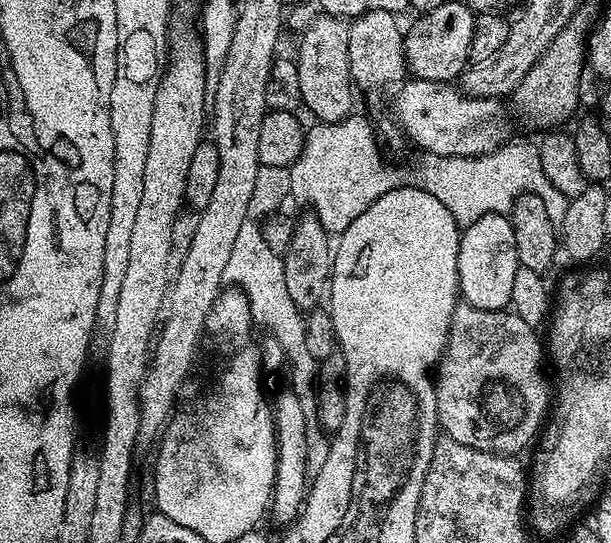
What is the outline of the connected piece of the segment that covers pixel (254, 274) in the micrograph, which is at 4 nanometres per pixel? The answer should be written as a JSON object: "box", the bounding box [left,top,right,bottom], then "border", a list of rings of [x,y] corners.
{"box":[223,165,320,420],"border":[[[260,165],[257,173],[257,179],[254,180],[253,195],[250,196],[249,207],[247,209],[248,218],[242,222],[241,230],[238,231],[237,239],[234,240],[233,251],[230,252],[229,263],[226,264],[226,269],[223,273],[223,280],[225,285],[236,287],[243,291],[248,298],[248,303],[251,306],[251,316],[255,325],[260,325],[268,328],[271,332],[269,334],[273,341],[276,341],[282,348],[287,365],[290,364],[290,382],[288,388],[294,392],[294,396],[298,399],[298,404],[301,405],[302,416],[306,420],[310,419],[311,414],[317,412],[317,379],[319,373],[320,363],[311,355],[307,349],[306,332],[307,317],[305,313],[294,304],[294,300],[290,297],[287,289],[285,273],[284,273],[284,259],[283,257],[271,251],[267,247],[265,237],[262,236],[260,221],[277,213],[280,204],[291,195],[290,184],[290,169],[287,166],[280,165]]]}

